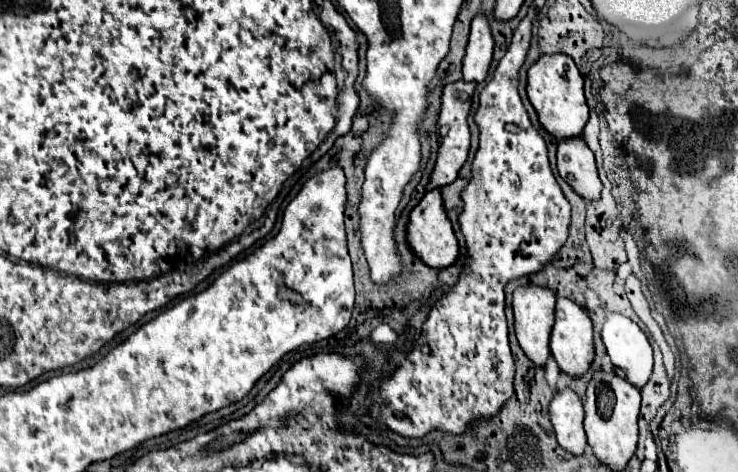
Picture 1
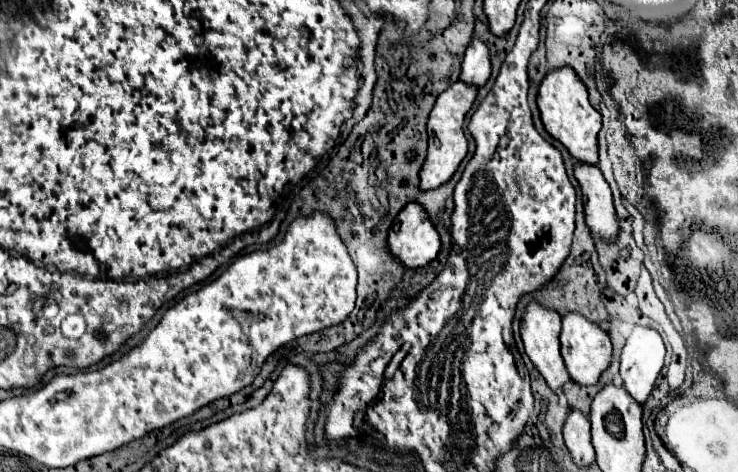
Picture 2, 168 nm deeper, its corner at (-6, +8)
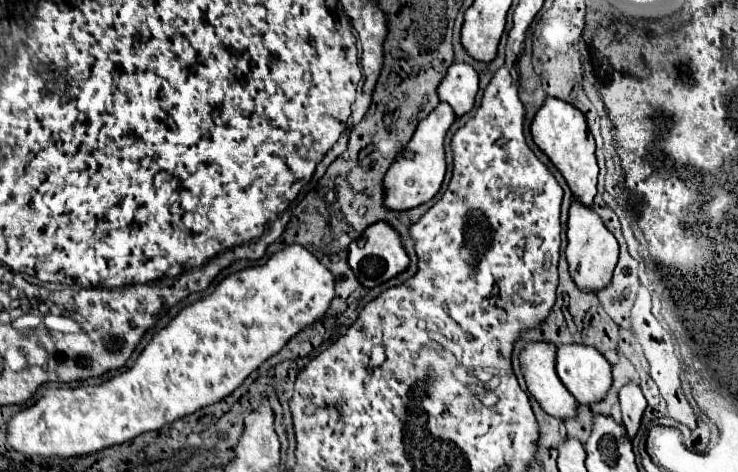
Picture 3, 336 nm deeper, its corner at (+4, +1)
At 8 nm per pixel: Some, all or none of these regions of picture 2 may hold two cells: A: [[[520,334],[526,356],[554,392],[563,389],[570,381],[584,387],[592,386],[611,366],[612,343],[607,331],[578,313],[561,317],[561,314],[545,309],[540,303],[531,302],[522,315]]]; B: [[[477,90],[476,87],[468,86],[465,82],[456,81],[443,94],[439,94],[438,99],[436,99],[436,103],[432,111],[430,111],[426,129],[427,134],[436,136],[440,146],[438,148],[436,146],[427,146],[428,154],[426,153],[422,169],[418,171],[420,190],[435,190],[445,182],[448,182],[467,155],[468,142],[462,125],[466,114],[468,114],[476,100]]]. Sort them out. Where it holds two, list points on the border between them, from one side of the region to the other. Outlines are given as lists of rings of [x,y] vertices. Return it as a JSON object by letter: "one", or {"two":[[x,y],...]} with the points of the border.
{"A":{"two":[[562,317],[558,336],[559,352],[571,380]]},"B":"one"}

